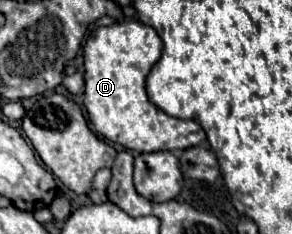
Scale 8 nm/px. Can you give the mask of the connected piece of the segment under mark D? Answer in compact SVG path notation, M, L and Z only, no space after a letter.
M135 19L116 22L110 27L100 27L90 33L90 37L86 39L86 43L82 47L82 53L84 53L84 107L88 111L92 125L96 127L96 131L102 137L106 137L114 143L120 143L122 147L126 147L130 151L138 151L138 153L184 151L184 147L200 145L206 139L202 127L196 121L184 121L184 119L170 117L148 101L144 81L146 81L146 75L150 73L152 65L162 55L162 39L156 35L156 31L152 27L142 25Z

